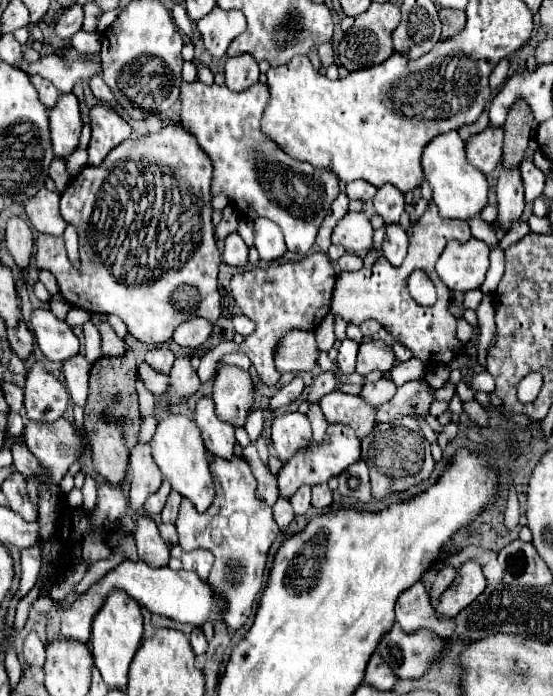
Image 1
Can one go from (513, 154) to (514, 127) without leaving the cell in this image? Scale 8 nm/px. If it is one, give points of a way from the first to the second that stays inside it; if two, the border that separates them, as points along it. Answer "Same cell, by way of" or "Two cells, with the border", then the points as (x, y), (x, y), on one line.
Same cell, by way of (511, 141)

